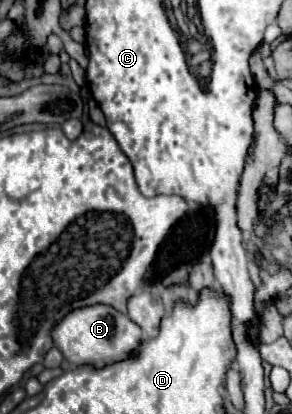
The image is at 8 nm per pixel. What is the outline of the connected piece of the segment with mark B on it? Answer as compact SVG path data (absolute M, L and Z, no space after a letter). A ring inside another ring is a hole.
M96 305L96 307L82 307L80 311L70 311L56 327L52 327L52 339L54 345L62 351L66 361L72 365L108 365L120 359L126 359L132 355L138 347L138 343L144 339L142 329L124 313L116 311L108 305Z

